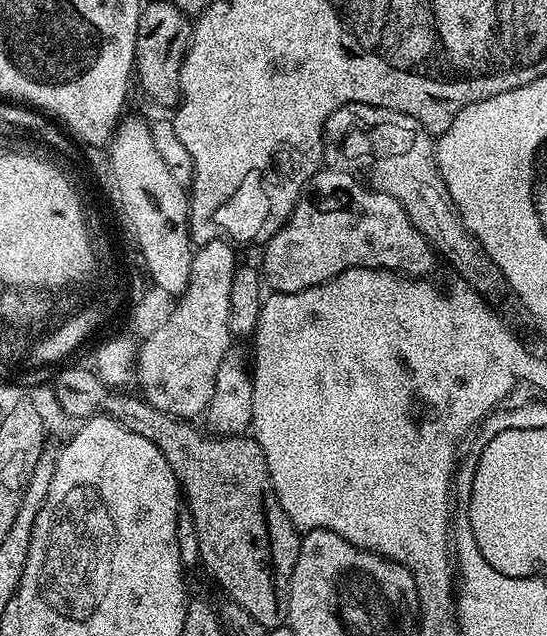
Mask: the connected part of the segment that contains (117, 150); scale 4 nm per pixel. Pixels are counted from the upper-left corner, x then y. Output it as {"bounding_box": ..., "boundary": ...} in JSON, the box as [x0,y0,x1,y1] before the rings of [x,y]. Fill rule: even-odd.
{"bounding_box":[110,117,194,296],"boundary":[[[123,117],[110,138],[110,174],[114,177],[114,190],[118,193],[118,202],[122,205],[122,214],[134,233],[133,244],[136,250],[144,254],[147,270],[152,280],[163,289],[163,295],[181,296],[192,272],[194,250],[190,241],[190,199],[187,187],[181,186],[168,172],[168,164],[156,152],[156,144],[152,140],[151,123],[142,118]]]}

